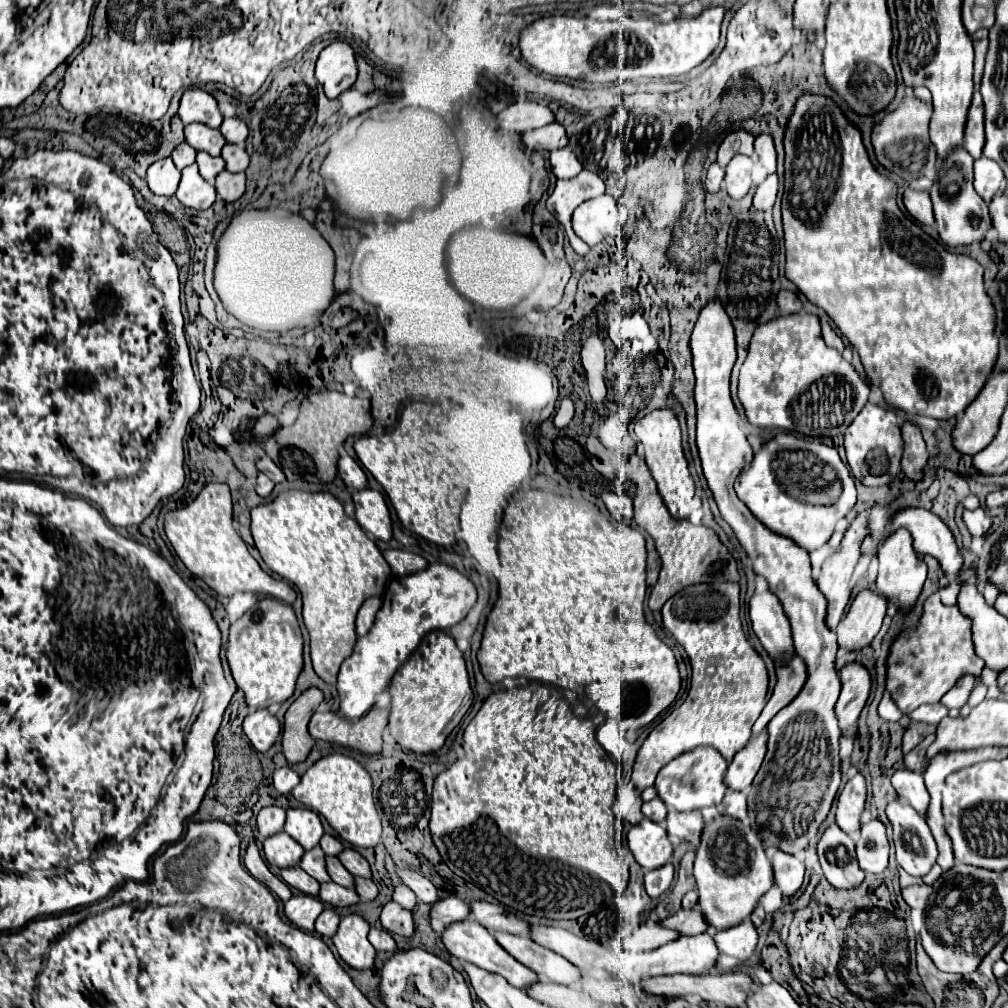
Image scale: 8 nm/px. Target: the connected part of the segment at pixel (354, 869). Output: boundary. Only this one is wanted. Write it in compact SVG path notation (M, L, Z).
M346 848L344 852L340 852L338 858L340 858L340 862L344 864L344 868L346 868L350 874L362 876L362 878L372 878L370 864L368 864L368 860L366 860L360 852L356 852L356 850L352 850L352 848Z

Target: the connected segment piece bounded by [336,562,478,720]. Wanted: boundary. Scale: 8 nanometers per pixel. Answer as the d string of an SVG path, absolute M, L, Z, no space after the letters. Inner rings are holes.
M440 562L430 564L416 574L394 578L382 596L382 608L376 614L374 626L366 636L358 638L354 652L342 662L336 684L340 694L340 714L348 720L364 716L374 706L376 696L388 688L396 670L416 650L424 634L458 624L474 608L476 598L478 594L472 580Z

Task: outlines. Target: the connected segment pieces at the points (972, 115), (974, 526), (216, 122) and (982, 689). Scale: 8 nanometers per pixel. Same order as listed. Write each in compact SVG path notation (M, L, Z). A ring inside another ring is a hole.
M976 86L976 92L972 96L972 104L968 110L968 120L966 120L966 128L964 128L964 146L968 148L968 152L978 158L982 154L982 146L984 146L984 106L982 106L982 98Z
M964 510L964 524L968 526L972 538L980 538L982 532L988 532L992 528L992 518L982 510Z
M188 88L182 94L178 114L184 124L202 122L202 124L208 124L210 128L220 128L222 124L222 114L218 112L214 96L210 96L200 88Z
M976 678L976 684L974 684L970 698L968 698L968 706L976 706L980 700L984 700L984 696L986 696L986 684L980 678Z

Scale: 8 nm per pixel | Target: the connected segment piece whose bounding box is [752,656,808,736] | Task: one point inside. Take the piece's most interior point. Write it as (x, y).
(791, 677)

